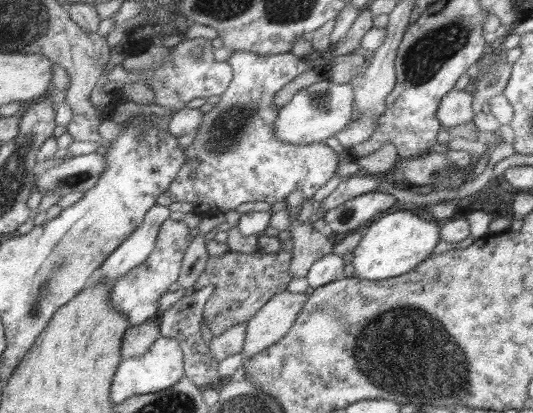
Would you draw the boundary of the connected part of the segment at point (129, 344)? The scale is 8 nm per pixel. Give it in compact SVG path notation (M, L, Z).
M156 320L129 326L123 332L120 342L120 356L124 358L142 356L158 337L159 325Z

